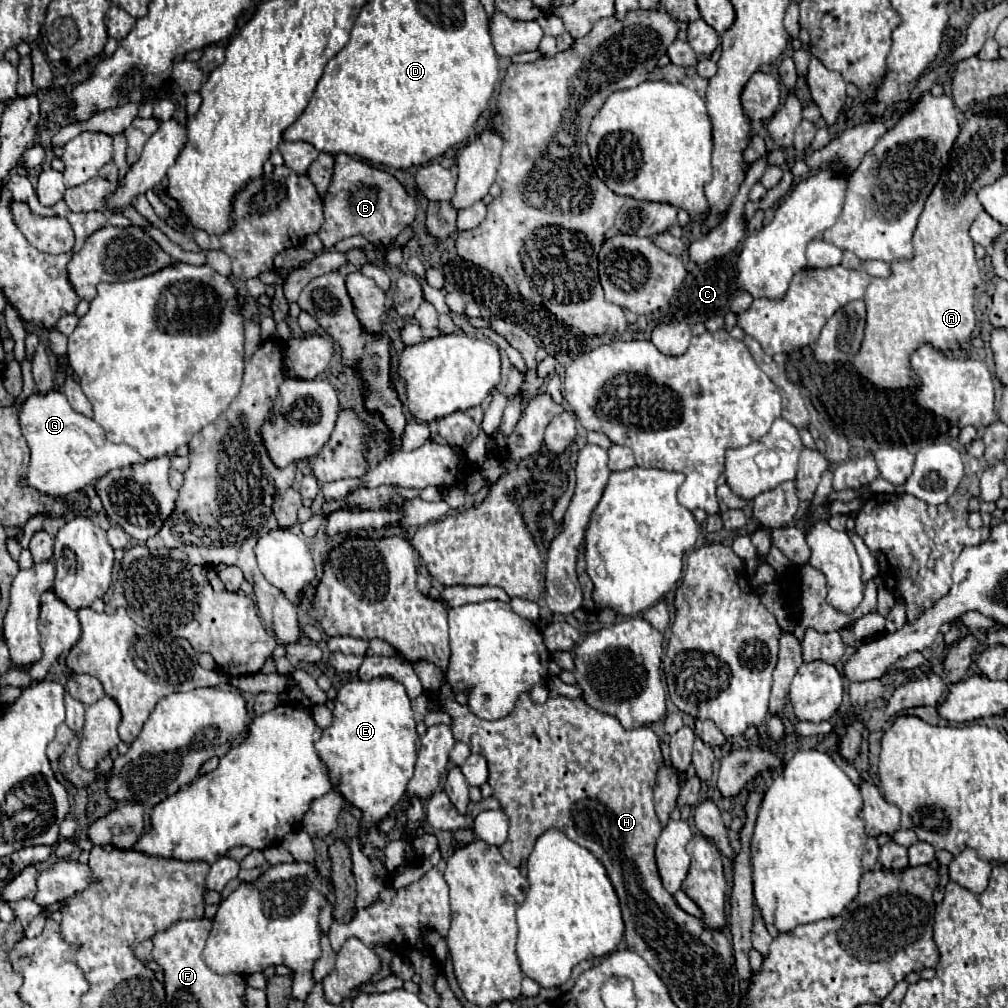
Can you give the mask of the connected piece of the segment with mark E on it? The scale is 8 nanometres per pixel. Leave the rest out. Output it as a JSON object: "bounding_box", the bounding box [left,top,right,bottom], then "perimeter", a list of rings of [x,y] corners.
{"bounding_box":[316,679,418,835],"perimeter":[[[372,679],[372,681],[368,681],[368,683],[364,683],[364,681],[350,681],[350,683],[342,685],[342,689],[338,691],[338,695],[336,695],[336,699],[334,699],[334,711],[332,711],[332,715],[334,715],[332,725],[326,727],[326,729],[322,731],[322,737],[316,741],[316,753],[318,753],[318,757],[322,759],[322,763],[328,767],[328,777],[330,777],[332,787],[334,787],[350,805],[354,805],[354,807],[358,807],[358,809],[362,811],[360,833],[366,835],[368,829],[374,827],[380,819],[384,819],[384,817],[390,813],[390,809],[402,799],[402,795],[404,795],[404,791],[406,791],[406,785],[408,785],[408,781],[410,781],[412,775],[414,775],[414,765],[416,765],[416,737],[418,737],[418,735],[416,735],[416,721],[414,721],[414,715],[412,715],[410,699],[408,699],[408,695],[406,695],[406,691],[404,691],[404,685],[400,685],[400,683],[392,681],[392,679]]]}

